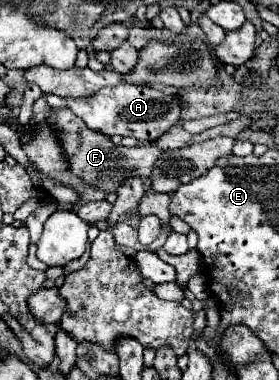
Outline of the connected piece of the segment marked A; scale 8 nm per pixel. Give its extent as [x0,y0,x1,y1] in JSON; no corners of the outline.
[42,85,186,143]

